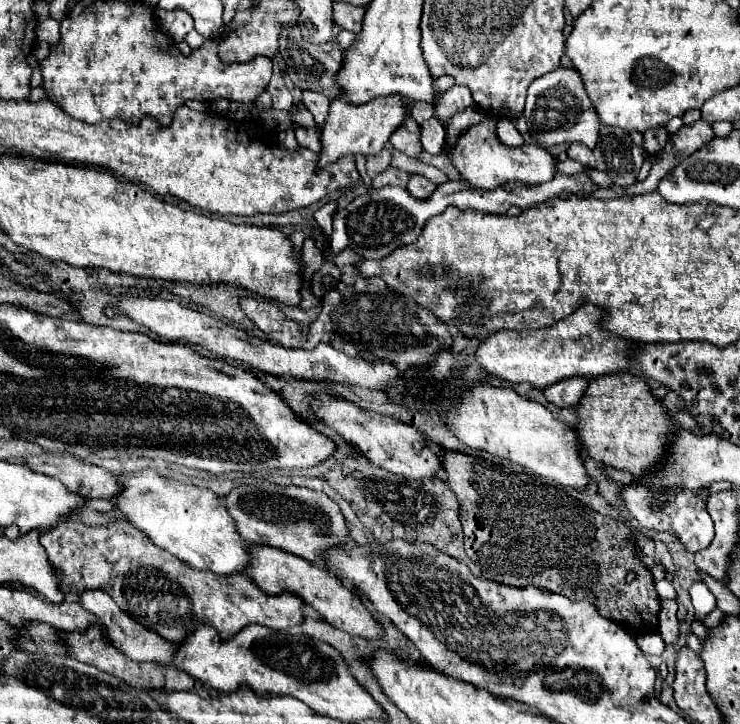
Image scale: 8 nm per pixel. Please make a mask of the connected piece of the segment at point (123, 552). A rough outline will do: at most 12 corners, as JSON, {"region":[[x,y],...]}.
{"region":[[125,519],[51,529],[65,593],[101,589],[173,641],[305,619],[291,593],[197,571]]}

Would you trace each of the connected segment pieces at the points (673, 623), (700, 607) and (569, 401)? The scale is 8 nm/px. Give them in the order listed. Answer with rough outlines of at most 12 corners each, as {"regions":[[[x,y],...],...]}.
{"regions":[[[661,601],[659,633],[667,645],[679,639],[677,601]],[[705,583],[689,589],[695,621],[703,621],[715,609],[715,597]],[[571,377],[547,387],[545,399],[575,407],[589,379]]]}

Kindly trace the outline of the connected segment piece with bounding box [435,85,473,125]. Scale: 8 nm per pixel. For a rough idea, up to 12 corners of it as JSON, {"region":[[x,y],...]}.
{"region":[[453,85],[439,97],[435,113],[447,125],[473,103],[471,91]]}

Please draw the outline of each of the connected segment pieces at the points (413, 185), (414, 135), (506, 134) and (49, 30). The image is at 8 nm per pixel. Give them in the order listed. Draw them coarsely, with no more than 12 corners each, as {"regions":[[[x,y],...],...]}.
{"regions":[[[411,175],[407,191],[415,199],[429,199],[437,185]],[[409,117],[389,143],[409,157],[423,151],[419,125]],[[501,119],[497,135],[507,145],[521,147],[525,143],[513,121]],[[59,21],[37,23],[37,39],[55,45],[59,41]]]}

